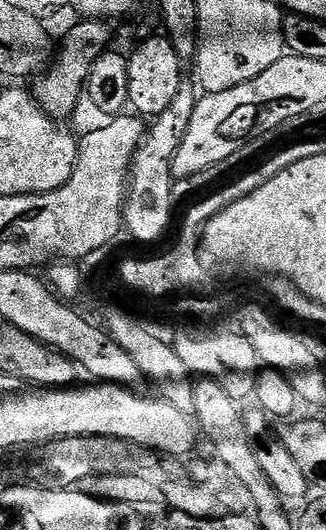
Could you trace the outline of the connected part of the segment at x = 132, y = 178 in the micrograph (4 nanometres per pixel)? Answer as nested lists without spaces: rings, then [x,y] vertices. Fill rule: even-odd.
[[[188,79],[181,81],[178,95],[174,95],[170,107],[166,107],[166,111],[162,111],[162,115],[155,117],[147,126],[140,146],[136,148],[132,169],[128,173],[123,228],[144,245],[162,240],[164,232],[172,225],[172,196],[178,188],[176,176],[172,173],[174,155],[178,155],[178,147],[182,147],[182,139],[186,139],[186,127],[190,127],[197,100],[197,86]]]

